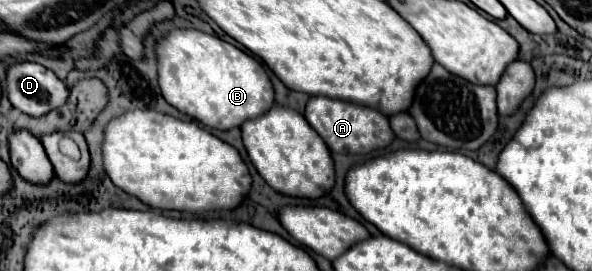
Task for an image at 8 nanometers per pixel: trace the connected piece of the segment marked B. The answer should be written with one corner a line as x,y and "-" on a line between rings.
187,27
169,29
155,45
157,81
169,105
213,129
233,129
261,115
275,99
263,65
239,47

